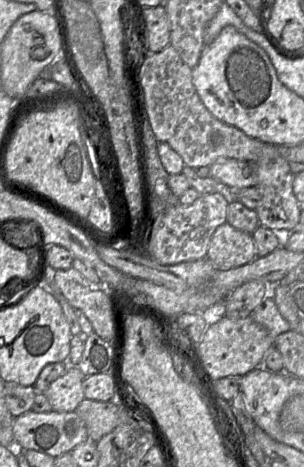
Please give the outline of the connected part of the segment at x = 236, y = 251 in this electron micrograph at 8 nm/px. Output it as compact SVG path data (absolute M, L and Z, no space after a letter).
M225 222L214 231L206 258L218 270L230 270L250 263L256 258L252 234L238 230Z

